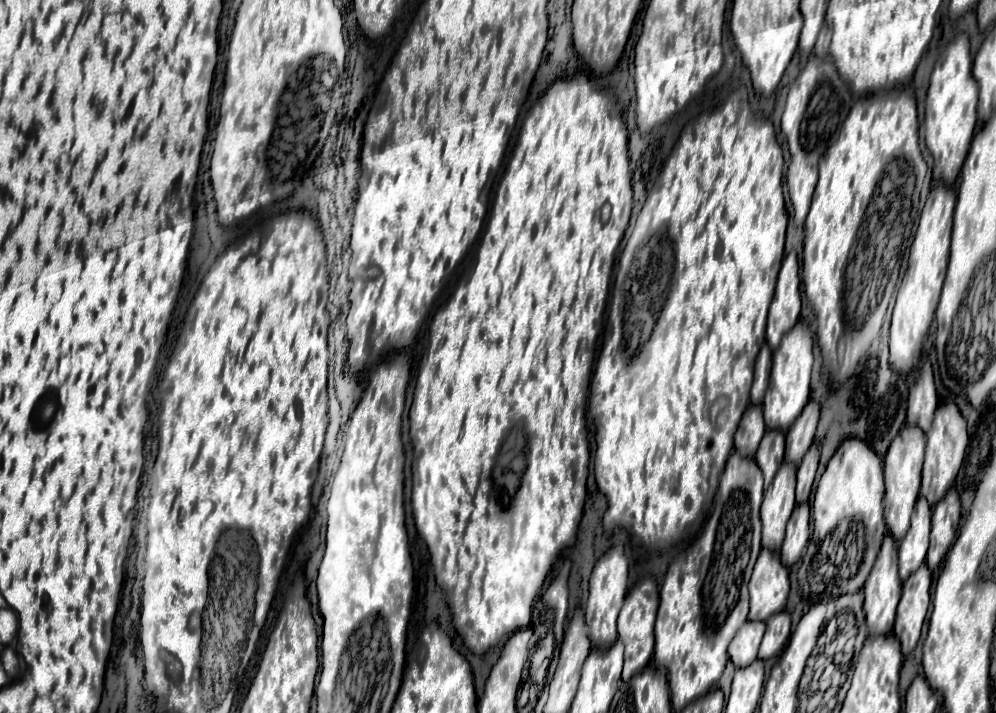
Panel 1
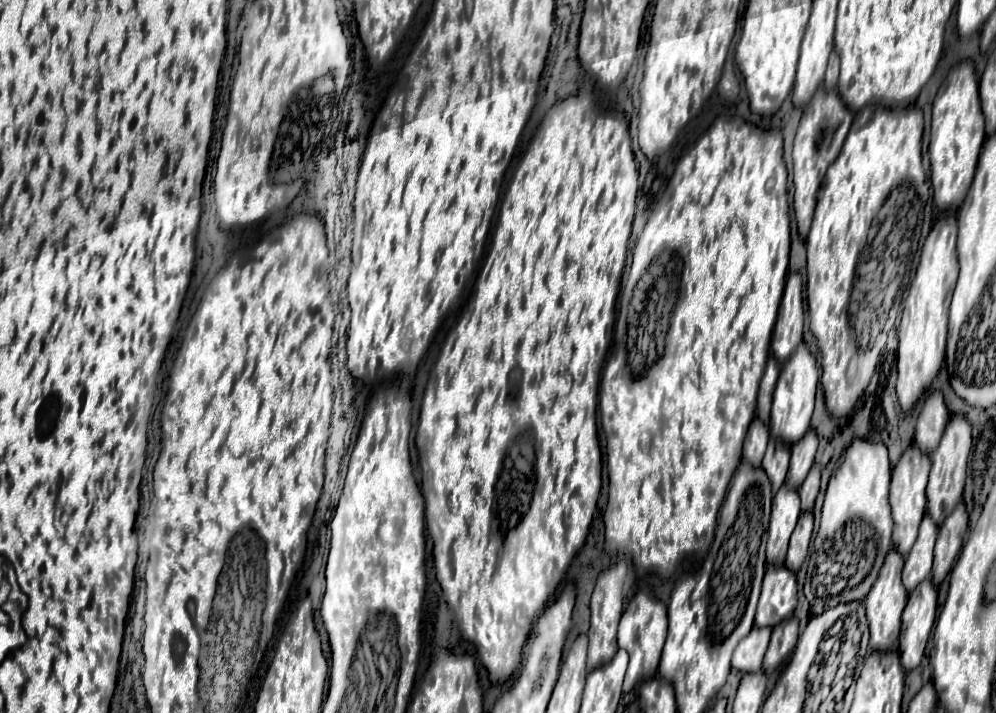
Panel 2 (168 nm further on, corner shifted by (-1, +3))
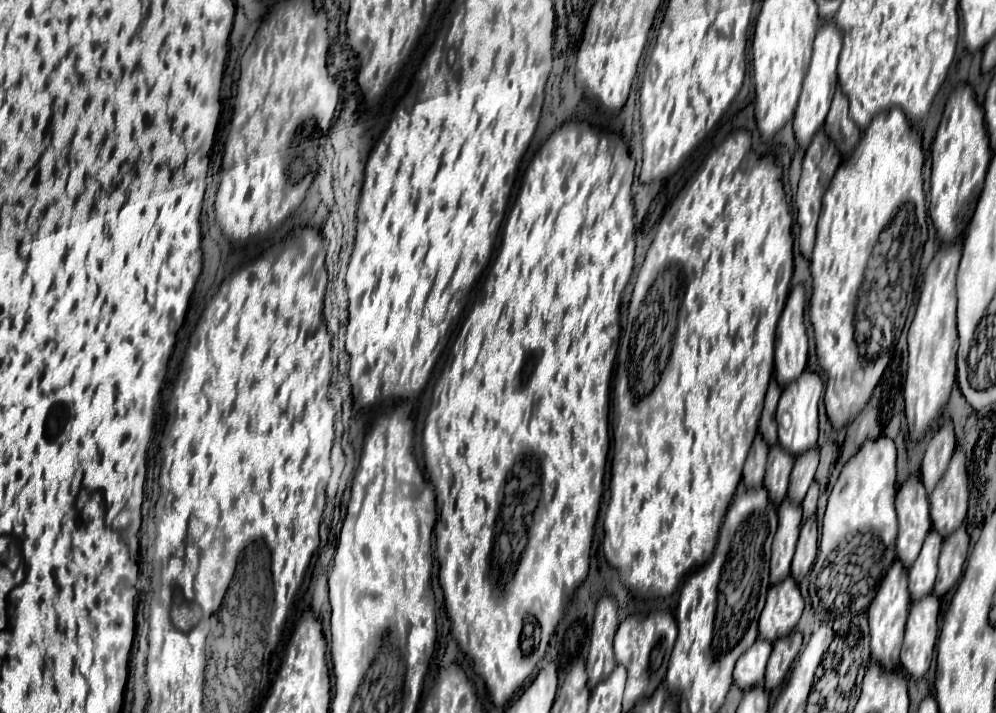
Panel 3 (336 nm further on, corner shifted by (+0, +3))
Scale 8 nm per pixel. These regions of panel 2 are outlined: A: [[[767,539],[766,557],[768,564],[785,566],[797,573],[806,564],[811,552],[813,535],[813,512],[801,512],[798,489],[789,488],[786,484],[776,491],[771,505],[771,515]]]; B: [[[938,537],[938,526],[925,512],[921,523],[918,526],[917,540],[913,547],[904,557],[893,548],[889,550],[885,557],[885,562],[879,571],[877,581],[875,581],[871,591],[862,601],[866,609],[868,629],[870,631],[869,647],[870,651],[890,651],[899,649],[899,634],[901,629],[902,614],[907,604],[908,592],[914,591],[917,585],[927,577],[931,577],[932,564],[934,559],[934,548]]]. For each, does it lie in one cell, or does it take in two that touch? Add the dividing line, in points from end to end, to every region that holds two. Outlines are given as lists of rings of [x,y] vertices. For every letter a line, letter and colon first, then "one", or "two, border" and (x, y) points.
A: two, border (802, 512), (797, 518), (790, 534), (783, 561), (784, 565)
B: two, border (905, 557), (901, 569), (901, 581), (908, 591)

